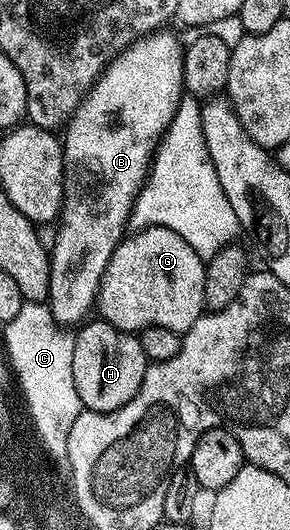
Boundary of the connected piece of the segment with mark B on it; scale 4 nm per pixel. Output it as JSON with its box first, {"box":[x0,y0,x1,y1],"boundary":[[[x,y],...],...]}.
{"box":[47,31,185,323],"boundary":[[[156,31],[147,34],[146,37],[139,37],[133,42],[129,48],[118,53],[112,61],[107,62],[106,69],[99,74],[94,85],[87,90],[83,101],[75,108],[75,114],[71,116],[70,121],[65,126],[65,132],[62,134],[61,144],[63,146],[63,207],[57,218],[58,233],[55,237],[55,245],[50,248],[49,256],[51,259],[51,270],[49,271],[49,295],[47,301],[51,308],[53,316],[60,323],[67,321],[82,322],[88,316],[87,312],[92,312],[93,306],[96,304],[99,296],[99,281],[103,277],[105,267],[109,263],[109,259],[113,255],[113,251],[119,246],[119,242],[125,236],[123,224],[128,224],[131,221],[131,210],[135,207],[135,201],[139,198],[139,193],[142,192],[144,184],[149,174],[149,166],[155,156],[155,151],[159,147],[160,141],[163,139],[167,128],[171,126],[179,101],[185,96],[183,87],[183,50],[184,42],[178,36],[175,37],[168,31]]]}

